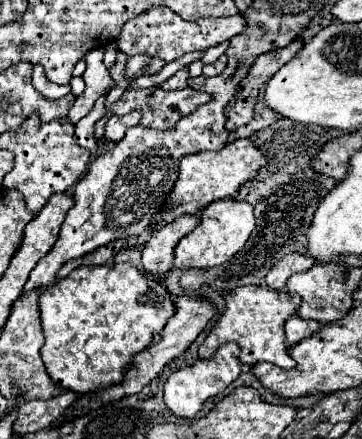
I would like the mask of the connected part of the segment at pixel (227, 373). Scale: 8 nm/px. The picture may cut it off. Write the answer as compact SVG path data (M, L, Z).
M231 342L227 346L221 346L213 360L197 360L193 366L173 372L165 382L165 404L175 416L195 418L203 410L205 402L225 392L227 386L231 386L239 374L241 374L239 346Z

